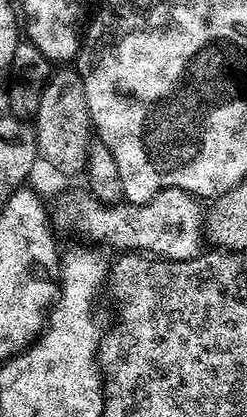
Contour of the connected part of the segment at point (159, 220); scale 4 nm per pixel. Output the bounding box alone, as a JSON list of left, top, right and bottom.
[48,188,204,262]

